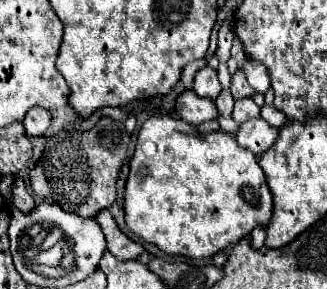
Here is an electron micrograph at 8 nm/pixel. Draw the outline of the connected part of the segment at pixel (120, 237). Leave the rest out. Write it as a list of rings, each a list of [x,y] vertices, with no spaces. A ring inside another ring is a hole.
[[[102,210],[100,214],[96,214],[94,218],[100,228],[104,230],[104,236],[106,236],[106,242],[108,242],[108,250],[118,258],[118,260],[134,260],[138,258],[140,252],[144,252],[142,244],[130,240],[126,234],[120,232],[120,228],[116,226],[114,218],[110,216],[108,210]]]

